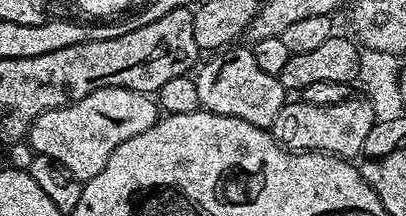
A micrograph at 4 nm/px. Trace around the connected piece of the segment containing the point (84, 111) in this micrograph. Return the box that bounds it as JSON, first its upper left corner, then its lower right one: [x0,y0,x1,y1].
[26,87,158,181]

